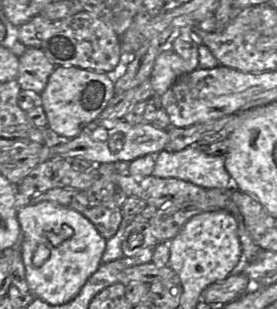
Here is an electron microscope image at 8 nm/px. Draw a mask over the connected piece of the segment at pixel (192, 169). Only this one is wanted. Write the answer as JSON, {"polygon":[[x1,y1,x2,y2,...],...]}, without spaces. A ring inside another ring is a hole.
{"polygon":[[198,145,178,152,163,150,155,155,155,167,151,175,183,180,202,188,236,189,225,169,225,156,207,155]]}

